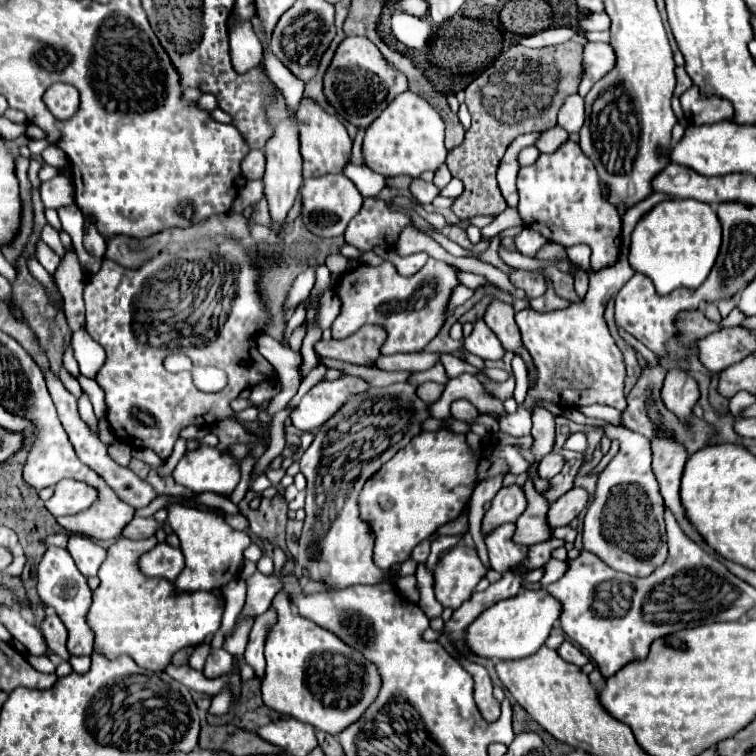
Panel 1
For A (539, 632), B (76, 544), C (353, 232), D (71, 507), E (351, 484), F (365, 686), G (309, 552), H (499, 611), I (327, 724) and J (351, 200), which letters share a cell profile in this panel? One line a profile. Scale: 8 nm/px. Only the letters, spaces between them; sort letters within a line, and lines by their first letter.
A H
B
C
D
E G
F I
J

